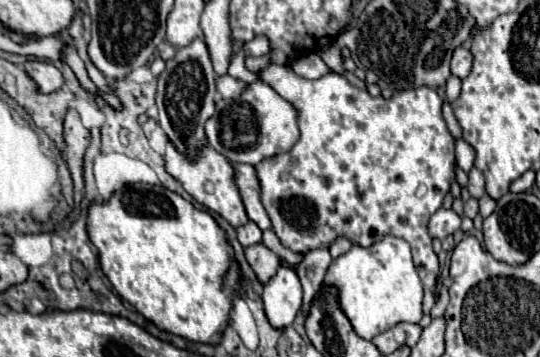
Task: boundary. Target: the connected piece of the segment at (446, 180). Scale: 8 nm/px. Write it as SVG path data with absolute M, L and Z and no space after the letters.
M272 64L260 76L274 92L294 106L300 126L300 140L290 152L266 158L256 166L262 204L280 242L294 252L308 252L314 248L328 248L338 236L346 236L360 246L370 246L386 234L404 238L412 246L414 266L424 284L424 312L428 314L436 302L440 268L426 226L456 180L454 138L442 118L436 90L422 86L396 92L386 100L382 96L370 96L336 72L328 72L318 80L306 80L294 74L290 66Z

